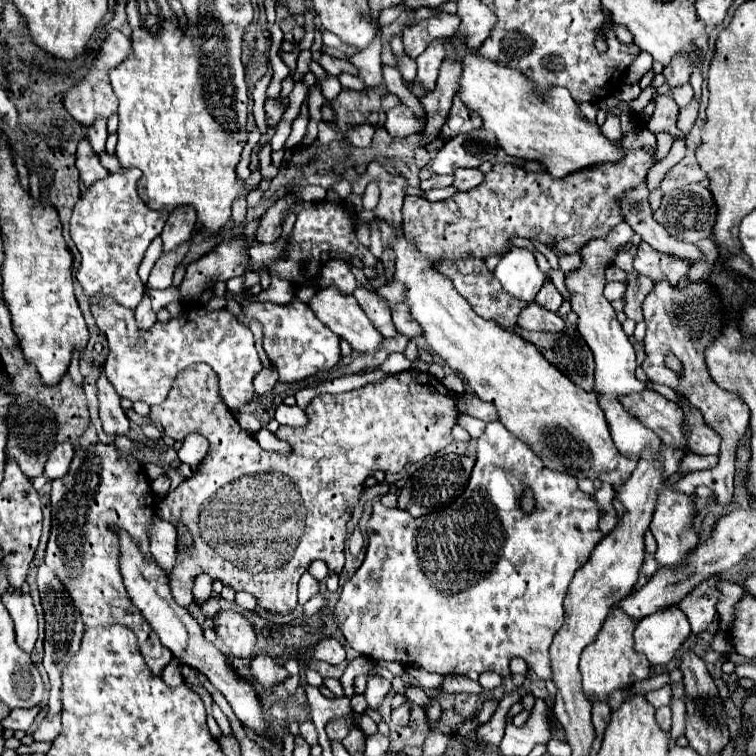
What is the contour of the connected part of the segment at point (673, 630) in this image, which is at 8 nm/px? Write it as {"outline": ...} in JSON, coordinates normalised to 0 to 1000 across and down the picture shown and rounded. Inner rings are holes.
{"outline":[[[890,800],[874,811],[864,811],[843,821],[840,861],[856,866],[861,880],[880,880],[911,843],[914,829],[903,808]]]}

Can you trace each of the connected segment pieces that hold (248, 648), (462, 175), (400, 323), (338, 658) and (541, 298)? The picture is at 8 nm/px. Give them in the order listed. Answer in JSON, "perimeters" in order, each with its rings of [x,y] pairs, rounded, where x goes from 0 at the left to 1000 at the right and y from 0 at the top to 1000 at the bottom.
{"perimeters":[[[[292,808],[284,816],[287,843],[308,861],[313,869],[329,869],[337,861],[337,832],[313,808]]],[[[604,224],[599,247],[604,247],[607,253],[620,253],[620,250],[631,247],[639,239],[639,234],[642,234],[642,229],[634,224]]],[[[525,402],[519,410],[519,423],[526,440],[538,447],[548,447],[560,443],[560,437],[542,417],[541,407],[536,402]]],[[[430,845],[414,853],[406,864],[401,864],[403,872],[422,872],[435,880],[451,880],[456,874],[456,858],[443,845]]],[[[721,374],[718,380],[716,380],[716,385],[710,388],[710,401],[716,401],[721,409],[726,409],[726,411],[737,411],[739,409],[739,403],[742,403],[742,388],[734,382],[734,377],[731,374]]]]}

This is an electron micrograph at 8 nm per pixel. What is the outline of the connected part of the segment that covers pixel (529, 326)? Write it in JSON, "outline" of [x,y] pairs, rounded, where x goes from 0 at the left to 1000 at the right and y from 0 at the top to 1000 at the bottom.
{"outline":[[[705,398],[687,414],[684,430],[697,438],[739,438],[745,435],[745,422],[737,414],[716,409],[716,403]]]}

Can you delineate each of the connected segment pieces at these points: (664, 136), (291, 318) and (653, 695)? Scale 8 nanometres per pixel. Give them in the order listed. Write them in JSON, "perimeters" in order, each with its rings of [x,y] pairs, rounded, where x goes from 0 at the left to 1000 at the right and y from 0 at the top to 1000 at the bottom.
{"perimeters":[[[[884,176],[869,177],[868,184],[869,184],[869,200],[864,210],[866,210],[866,216],[870,216],[884,205],[888,193],[892,188],[892,184]]],[[[388,393],[380,403],[364,401],[321,401],[321,417],[313,419],[319,427],[329,427],[340,422],[348,430],[348,462],[358,475],[361,485],[369,493],[372,507],[388,507],[417,496],[419,491],[438,488],[451,475],[448,464],[448,446],[430,433],[417,414],[393,393]]],[[[880,906],[880,909],[869,911],[869,914],[856,917],[856,927],[858,927],[864,935],[885,933],[885,927],[888,927],[888,906]]]]}

